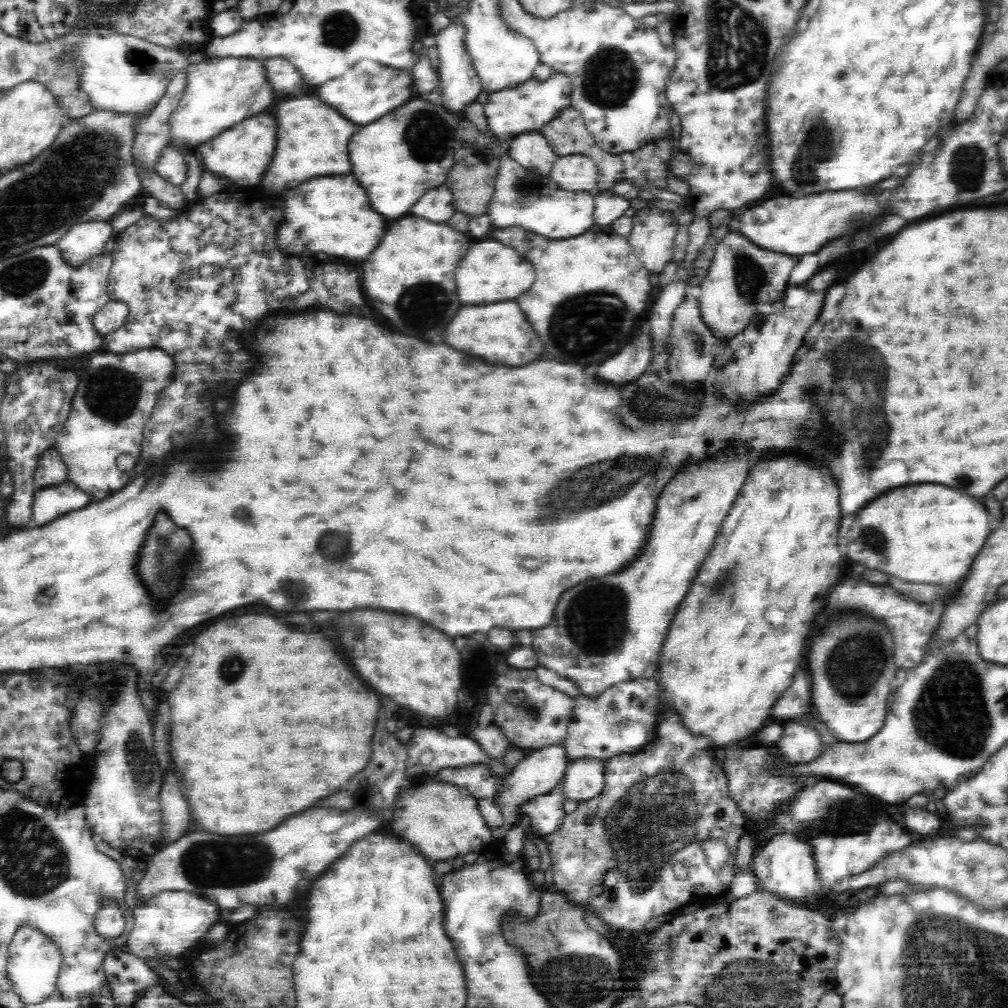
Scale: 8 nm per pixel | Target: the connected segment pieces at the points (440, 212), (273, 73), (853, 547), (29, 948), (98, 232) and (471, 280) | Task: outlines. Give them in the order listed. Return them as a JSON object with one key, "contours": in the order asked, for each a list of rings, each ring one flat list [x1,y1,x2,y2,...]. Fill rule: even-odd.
{"contours":[[[444,184,428,190,412,204,412,214,438,223,446,223,454,211,452,194]],[[272,57,261,61,274,94,288,96,288,92,300,92,300,88,304,88,304,84,300,84,300,73,289,60,284,57]],[[938,484,908,486,892,490,880,500,872,500,872,504,864,508,864,512,858,512,856,522,853,522,846,536,850,548,848,558,864,564,866,568,886,572,892,578,900,578,904,582,956,588,969,575,968,570,976,560,980,548,984,546,988,532,992,532,988,510,976,498]],[[22,928,14,934,6,959,12,989,25,1005,40,1004,52,996,60,968,60,952,50,940,44,940,44,936,40,936,40,932,36,932,36,929]],[[88,221,72,226,56,245,66,263,78,267,89,258,106,252,104,246,113,237,109,221]],[[490,237,472,240,474,244,460,258,454,278,458,288,458,298,462,304,492,304,500,300,514,300,526,292,534,280,534,268,518,254,517,250,504,246]]]}

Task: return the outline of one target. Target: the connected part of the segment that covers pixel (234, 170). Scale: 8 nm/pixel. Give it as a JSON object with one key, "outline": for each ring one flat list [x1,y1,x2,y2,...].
{"outline":[[256,114,196,147,194,154,200,159,204,170,223,176,229,182,236,182,240,186,256,186,262,180,274,156,274,142,276,128,272,118,266,114]]}

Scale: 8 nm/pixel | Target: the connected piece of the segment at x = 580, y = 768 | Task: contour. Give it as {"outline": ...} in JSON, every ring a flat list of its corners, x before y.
{"outline":[[594,757,574,759,560,780,562,799,576,803,595,798,606,783,606,761]]}

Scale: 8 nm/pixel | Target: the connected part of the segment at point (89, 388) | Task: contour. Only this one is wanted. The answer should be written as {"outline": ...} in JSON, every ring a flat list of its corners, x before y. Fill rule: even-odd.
{"outline":[[158,347,136,348,125,355,114,352,97,352,90,358,84,374,78,382,78,392,74,396,70,418,66,420,63,430,57,436,56,448,62,454,62,460,68,464,68,481,86,492,104,490,118,492,130,480,136,478,136,462,140,456,144,426,150,420,153,406,160,391,176,378,175,360,170,353]]}

